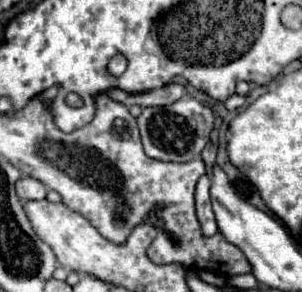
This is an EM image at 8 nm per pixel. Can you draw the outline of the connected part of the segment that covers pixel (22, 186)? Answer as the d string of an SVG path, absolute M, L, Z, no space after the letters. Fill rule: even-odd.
M25 176L17 182L17 194L23 200L43 200L47 194L47 186L31 176Z

